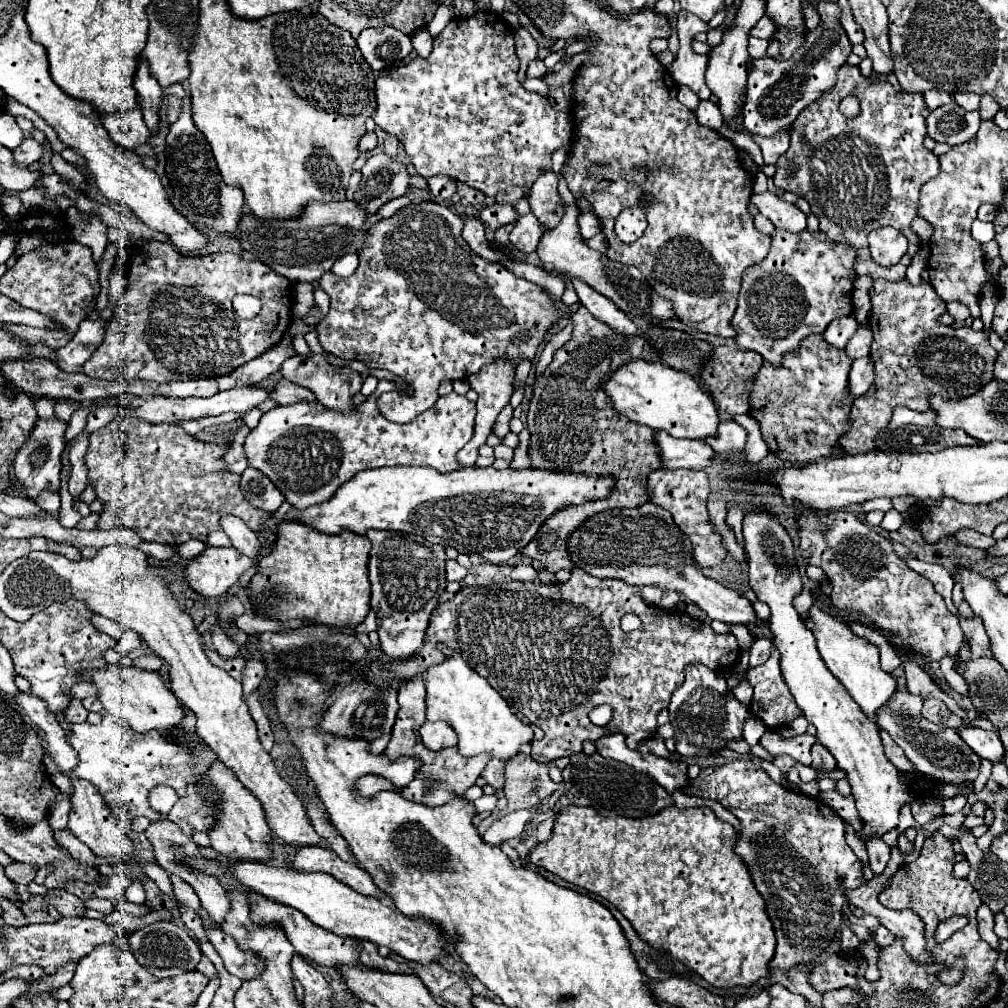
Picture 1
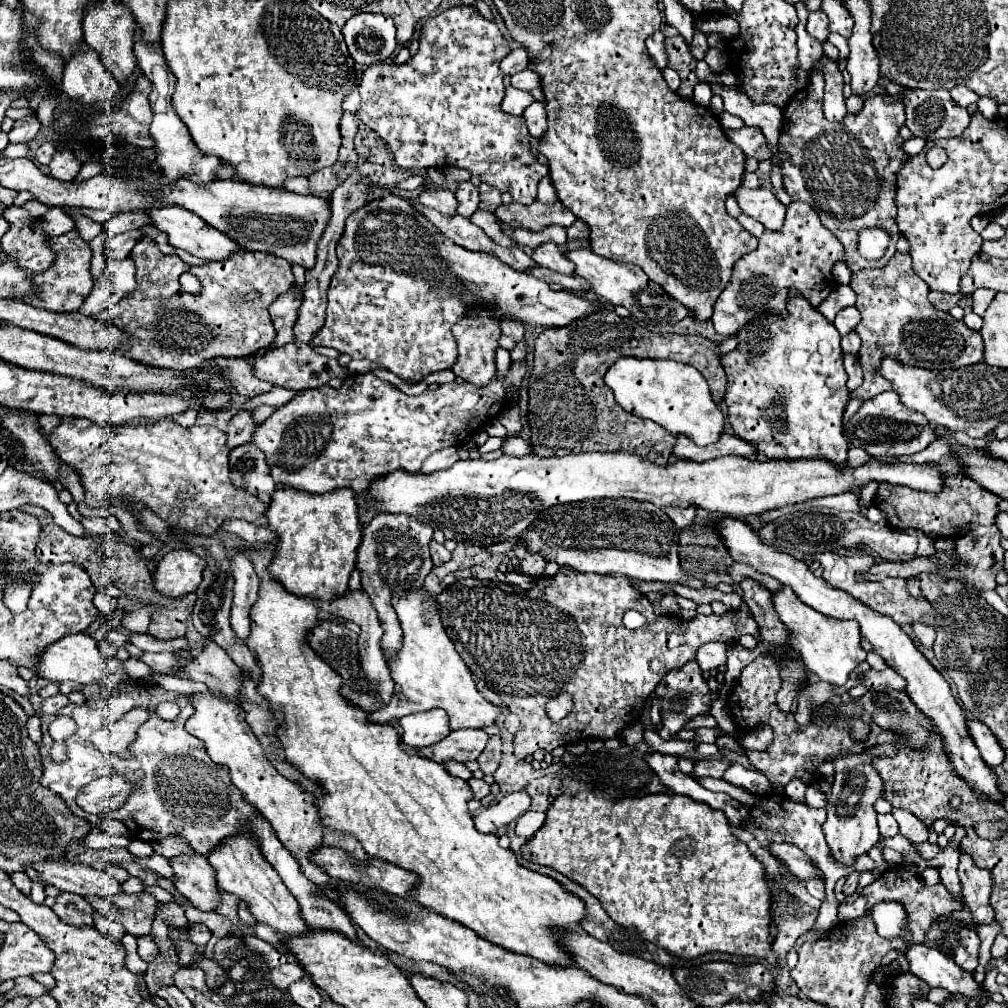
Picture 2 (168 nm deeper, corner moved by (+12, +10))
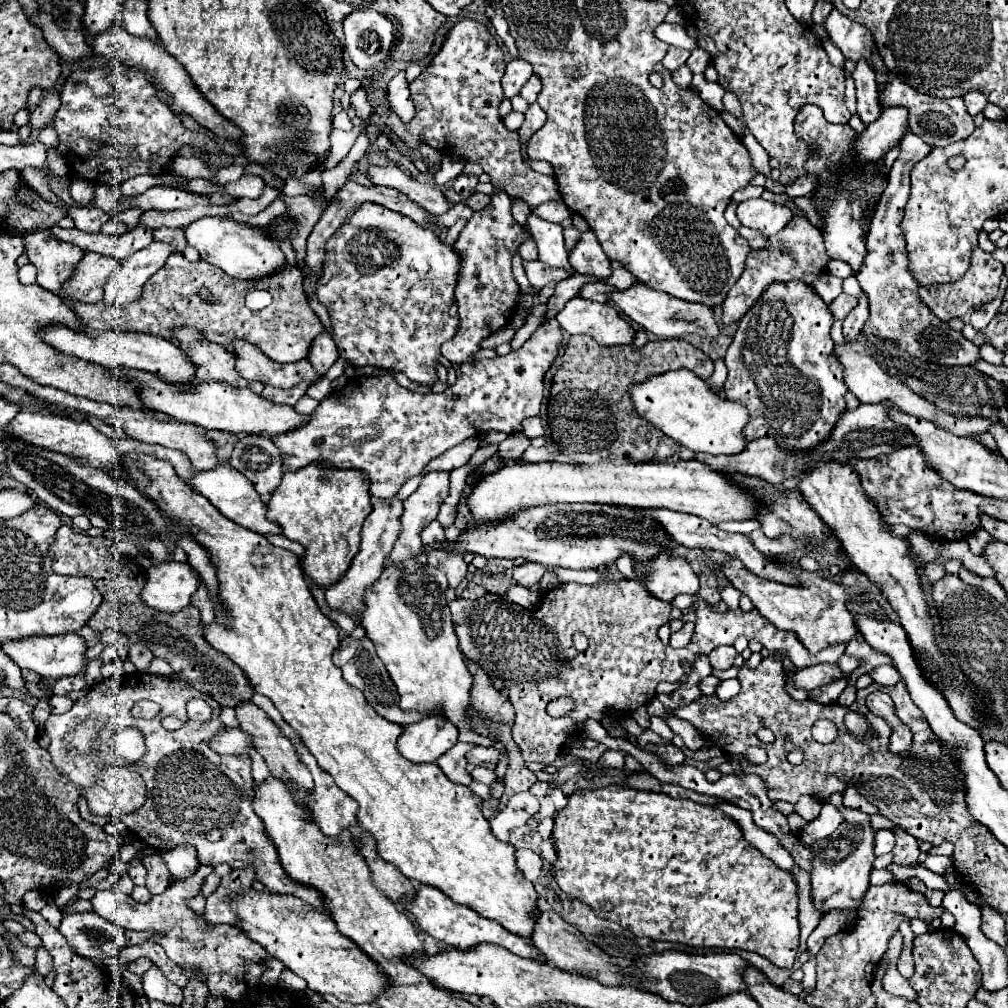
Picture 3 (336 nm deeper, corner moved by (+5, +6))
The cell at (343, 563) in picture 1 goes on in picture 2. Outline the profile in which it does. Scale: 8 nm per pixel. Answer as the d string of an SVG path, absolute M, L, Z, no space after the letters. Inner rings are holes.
M280 486L272 494L272 502L264 512L268 524L278 532L280 542L276 544L276 558L268 566L270 574L296 596L314 596L318 600L330 600L348 590L350 572L356 560L356 548L360 544L362 526L358 520L358 502L352 488L336 488L326 494L310 494L304 490Z

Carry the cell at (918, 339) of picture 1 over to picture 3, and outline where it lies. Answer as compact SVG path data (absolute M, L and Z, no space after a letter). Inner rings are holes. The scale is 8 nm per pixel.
M907 132L903 136L901 154L891 166L889 184L873 214L867 236L869 254L865 258L863 268L855 274L863 292L869 298L869 312L871 312L869 320L863 326L863 334L889 340L915 358L923 358L943 366L969 366L981 358L979 348L973 342L967 342L967 338L963 338L959 330L953 330L949 328L947 322L941 322L925 306L925 302L921 302L917 294L921 284L913 278L913 272L909 270L909 256L905 250L905 238L901 234L901 214L909 198L909 172L929 152L931 146L921 142L921 138L915 136L913 132Z

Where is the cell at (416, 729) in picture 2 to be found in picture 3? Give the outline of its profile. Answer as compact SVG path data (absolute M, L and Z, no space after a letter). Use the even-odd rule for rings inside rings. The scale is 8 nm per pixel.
M441 714L425 716L423 720L403 726L397 750L415 764L435 762L457 742L457 726Z

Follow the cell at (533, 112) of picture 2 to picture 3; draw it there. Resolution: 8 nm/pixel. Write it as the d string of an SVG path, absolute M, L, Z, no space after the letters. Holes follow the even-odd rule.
M525 112L525 122L519 128L521 142L525 142L535 130L539 130L545 124L545 112Z

